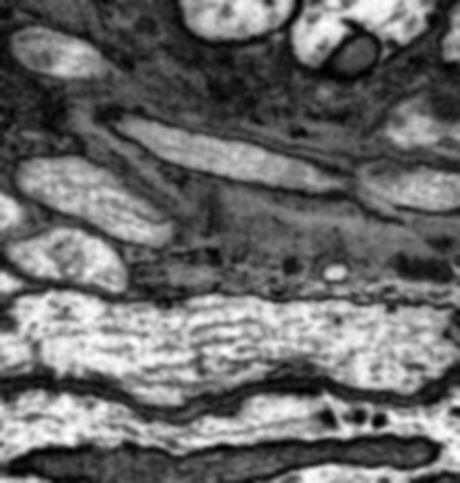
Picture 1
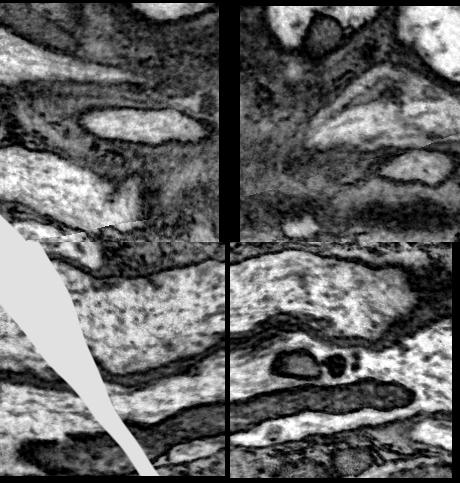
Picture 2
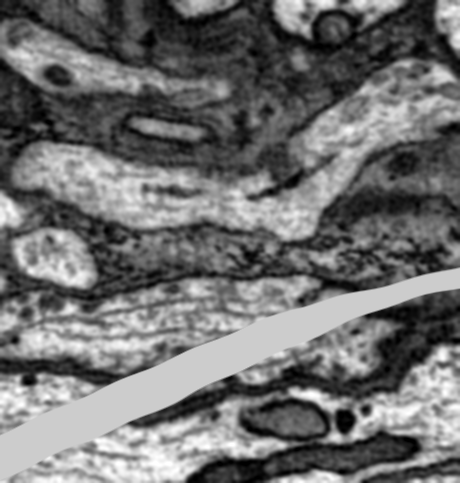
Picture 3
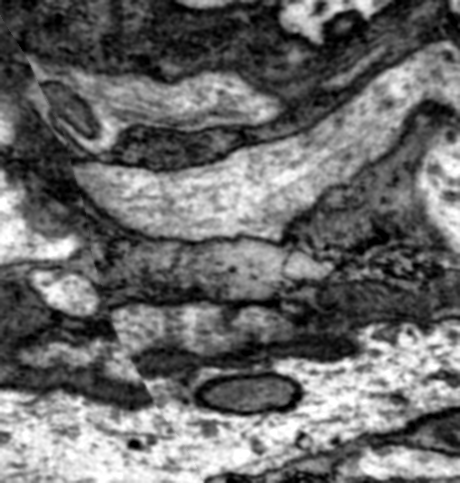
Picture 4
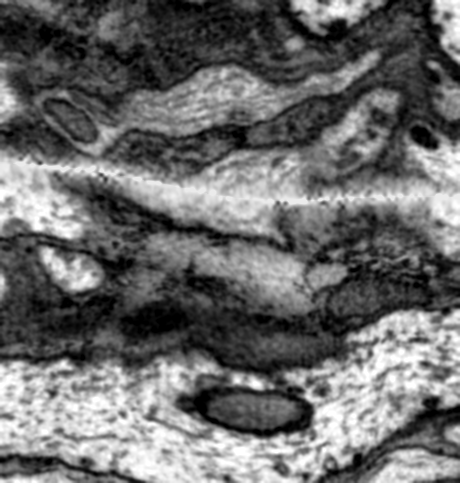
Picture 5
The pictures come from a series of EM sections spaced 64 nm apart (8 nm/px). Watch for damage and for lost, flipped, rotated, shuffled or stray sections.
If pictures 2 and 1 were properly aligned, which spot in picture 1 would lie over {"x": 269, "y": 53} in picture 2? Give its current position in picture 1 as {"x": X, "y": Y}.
{"x": 297, "y": 69}

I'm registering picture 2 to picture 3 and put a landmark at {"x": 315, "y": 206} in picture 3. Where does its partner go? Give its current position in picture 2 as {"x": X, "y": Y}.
{"x": 313, "y": 198}

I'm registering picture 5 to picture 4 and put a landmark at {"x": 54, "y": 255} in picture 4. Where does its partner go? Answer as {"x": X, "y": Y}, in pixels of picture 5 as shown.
{"x": 52, "y": 226}

